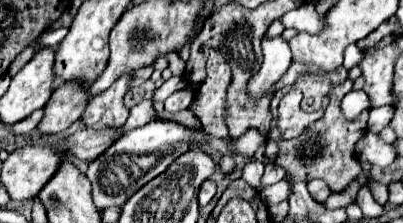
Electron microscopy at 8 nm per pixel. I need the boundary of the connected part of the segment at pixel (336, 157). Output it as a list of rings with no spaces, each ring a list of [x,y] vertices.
[[[346,80],[338,86],[332,88],[330,92],[330,106],[326,108],[324,116],[314,122],[302,136],[294,138],[294,140],[286,140],[280,142],[280,134],[278,130],[270,132],[272,140],[278,140],[280,144],[280,156],[278,156],[278,164],[282,168],[286,168],[292,178],[296,180],[312,180],[312,178],[322,178],[332,192],[344,192],[348,188],[348,184],[352,180],[358,180],[362,176],[360,172],[360,162],[354,156],[354,144],[362,138],[362,134],[366,132],[366,124],[368,124],[368,112],[362,112],[358,116],[358,120],[348,122],[340,110],[340,102],[342,98],[352,90],[352,82]]]

